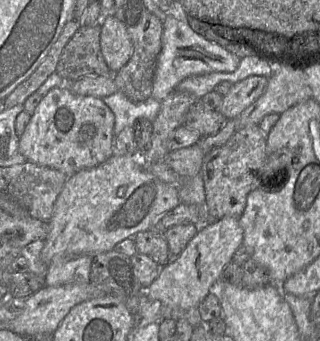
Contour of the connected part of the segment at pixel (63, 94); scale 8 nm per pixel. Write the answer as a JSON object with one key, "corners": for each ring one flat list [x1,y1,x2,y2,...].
{"corners":[[56,87,49,90,47,94,42,97,34,113,30,116,30,120,23,134,19,137,18,149,19,152,26,158,28,162,32,162,40,166,45,166,59,170,63,172,67,177,69,177,81,170,96,167,104,163,111,156,114,155,114,137,115,137,114,124,115,124,115,116,113,112,110,110,110,108,103,102,102,98,77,95,73,93,69,87]]}

